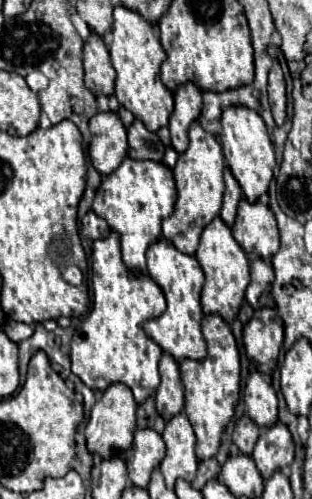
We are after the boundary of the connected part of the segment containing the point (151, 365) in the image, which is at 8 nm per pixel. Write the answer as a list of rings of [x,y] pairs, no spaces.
[[[110,230],[108,236],[94,240],[92,246],[92,292],[94,292],[94,304],[84,320],[84,324],[74,332],[72,338],[72,372],[92,390],[104,390],[112,382],[122,382],[126,384],[136,402],[142,402],[144,398],[152,396],[154,390],[160,384],[160,374],[158,374],[158,360],[162,356],[162,348],[144,332],[142,324],[148,318],[154,318],[164,312],[166,308],[166,298],[160,290],[160,286],[144,272],[130,272],[128,266],[122,260],[120,254],[120,234]]]

